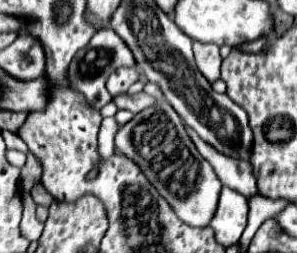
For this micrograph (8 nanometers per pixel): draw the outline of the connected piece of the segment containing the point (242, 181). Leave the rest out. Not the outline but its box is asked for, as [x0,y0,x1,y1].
[186,126,256,196]

